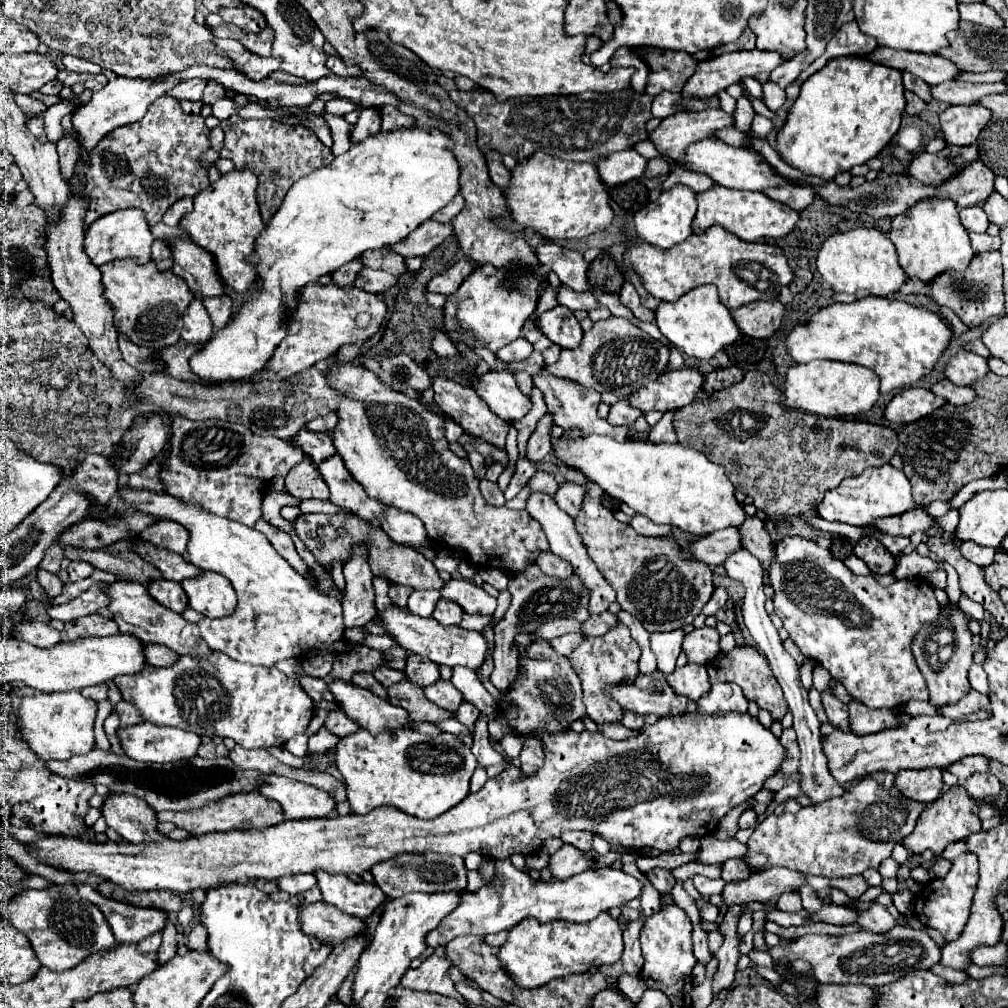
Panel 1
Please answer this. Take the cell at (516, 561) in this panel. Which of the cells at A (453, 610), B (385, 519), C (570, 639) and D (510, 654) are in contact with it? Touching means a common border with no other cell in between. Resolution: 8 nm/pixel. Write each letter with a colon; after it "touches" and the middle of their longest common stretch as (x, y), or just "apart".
A: apart
B: touches (413, 515)
C: apart
D: touches (523, 570)

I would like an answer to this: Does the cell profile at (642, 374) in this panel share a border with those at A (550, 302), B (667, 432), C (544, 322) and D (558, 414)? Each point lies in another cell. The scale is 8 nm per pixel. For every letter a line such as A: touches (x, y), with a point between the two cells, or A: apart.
A: apart
B: apart
C: touches (576, 345)
D: touches (572, 379)

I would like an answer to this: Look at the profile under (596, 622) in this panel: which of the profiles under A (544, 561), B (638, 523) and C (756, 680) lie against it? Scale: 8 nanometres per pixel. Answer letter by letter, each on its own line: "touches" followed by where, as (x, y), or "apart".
A: apart
B: apart
C: apart

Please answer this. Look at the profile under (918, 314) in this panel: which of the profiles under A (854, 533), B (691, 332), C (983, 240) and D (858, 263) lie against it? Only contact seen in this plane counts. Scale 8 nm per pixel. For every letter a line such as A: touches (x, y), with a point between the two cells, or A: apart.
A: apart
B: apart
C: apart
D: touches (875, 295)

